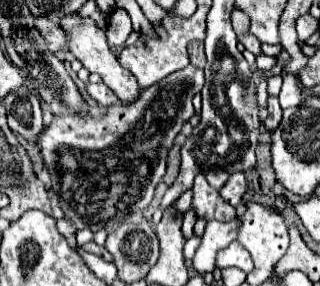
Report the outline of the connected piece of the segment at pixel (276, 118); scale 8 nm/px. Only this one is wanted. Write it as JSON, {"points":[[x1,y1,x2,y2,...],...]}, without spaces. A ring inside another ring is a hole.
{"points":[[268,97,268,117,262,121,264,127,272,133,282,121,282,107,278,103,278,97]]}

